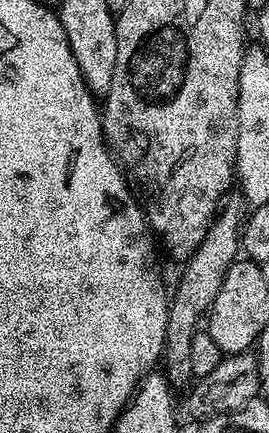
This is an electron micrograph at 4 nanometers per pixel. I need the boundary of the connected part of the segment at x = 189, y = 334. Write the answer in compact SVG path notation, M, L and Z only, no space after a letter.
M232 210L226 211L225 214L224 211L217 213L200 247L183 263L184 271L176 282L176 291L173 289L170 294L166 340L162 355L163 361L165 363L168 361L166 377L173 387L180 388L184 385L187 387L193 381L190 344L194 344L194 336L201 329L208 309L214 304L214 296L218 296L218 288L222 288L222 280L226 280L226 272L241 253L241 233L241 215L236 215Z

